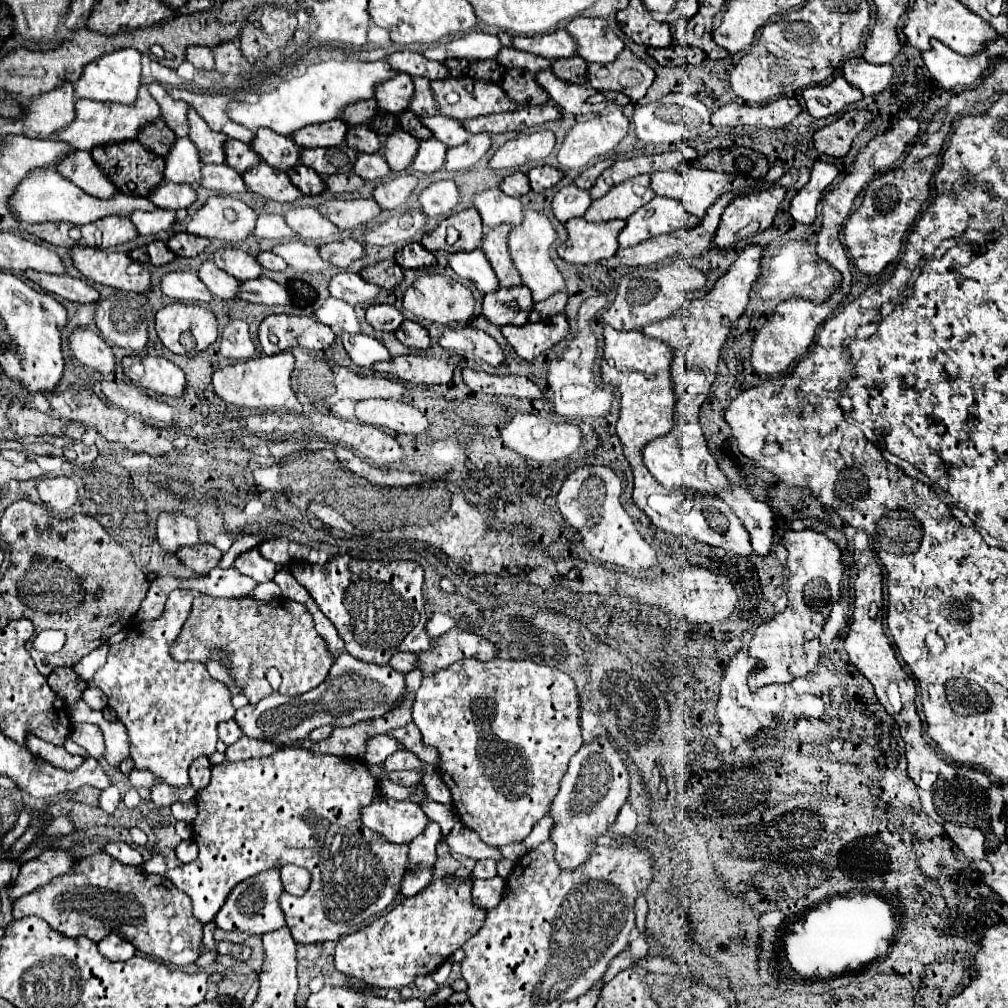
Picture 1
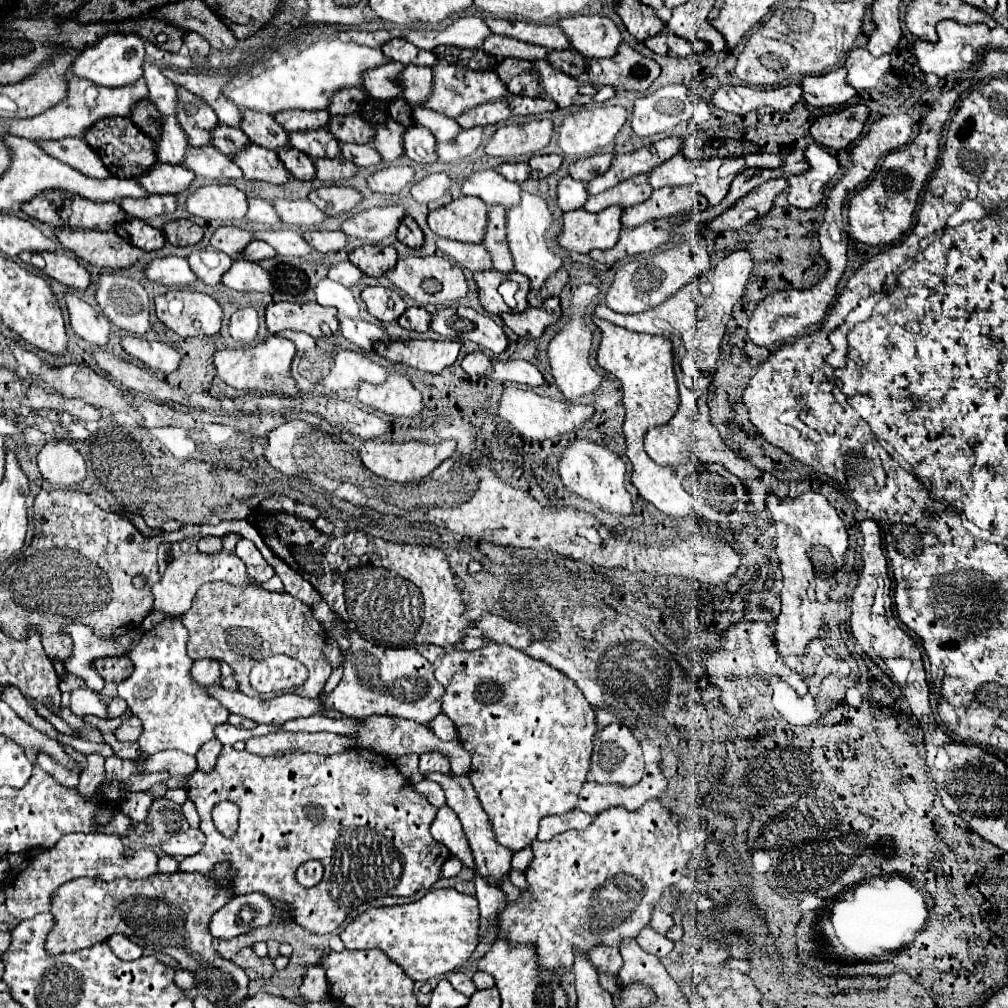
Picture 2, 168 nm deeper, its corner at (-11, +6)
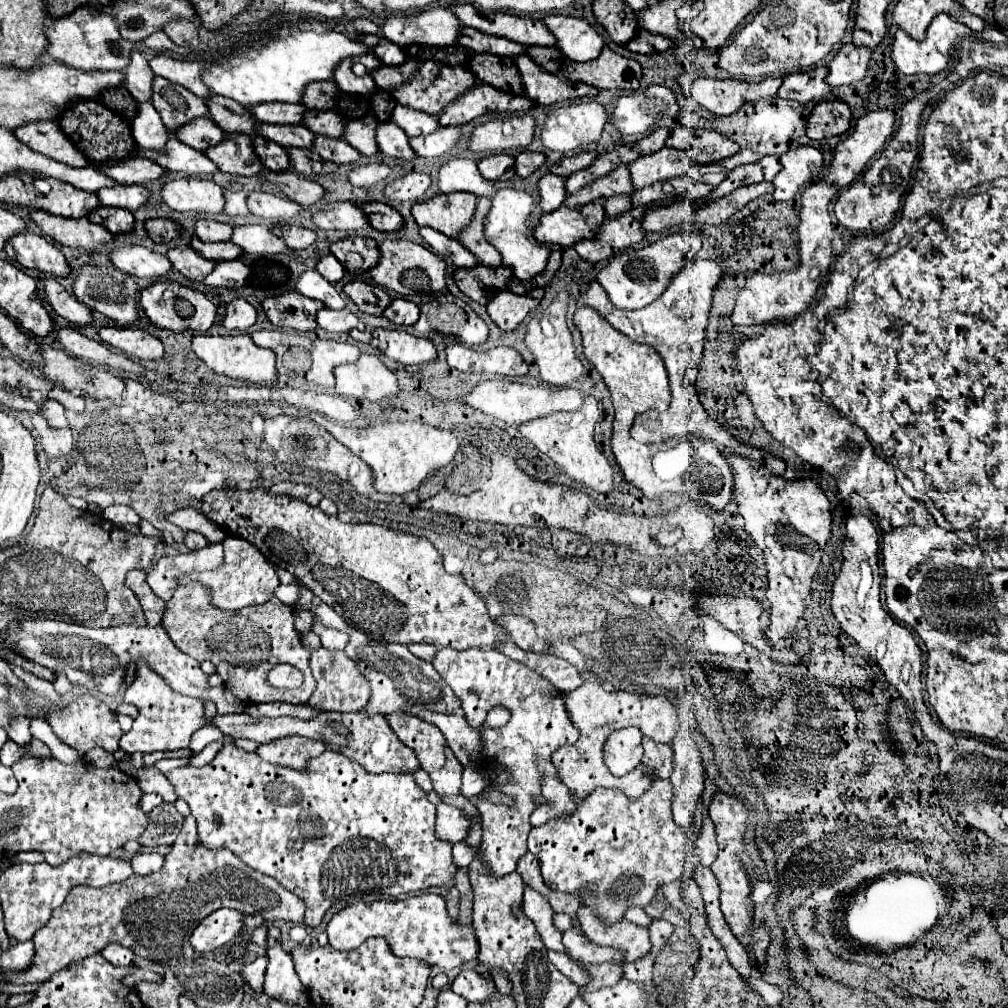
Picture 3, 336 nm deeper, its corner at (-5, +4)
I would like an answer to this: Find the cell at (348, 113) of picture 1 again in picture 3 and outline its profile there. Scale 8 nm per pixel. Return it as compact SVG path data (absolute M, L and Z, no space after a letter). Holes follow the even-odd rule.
M311 82L311 86L303 90L303 106L309 110L331 110L335 104L335 94L335 82Z

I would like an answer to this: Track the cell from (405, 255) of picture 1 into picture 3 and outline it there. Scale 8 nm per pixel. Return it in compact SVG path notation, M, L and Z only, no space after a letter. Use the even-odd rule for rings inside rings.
M365 202L365 204L357 204L359 208L363 208L363 212L367 214L367 220L373 228L383 230L383 232L393 232L399 230L403 226L403 218L401 214L391 208L389 204L383 202Z

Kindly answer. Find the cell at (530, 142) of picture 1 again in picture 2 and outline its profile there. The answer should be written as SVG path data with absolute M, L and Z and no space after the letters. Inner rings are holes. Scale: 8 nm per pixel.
M533 120L519 126L503 126L489 140L485 152L489 156L521 156L543 150L553 136L551 120Z

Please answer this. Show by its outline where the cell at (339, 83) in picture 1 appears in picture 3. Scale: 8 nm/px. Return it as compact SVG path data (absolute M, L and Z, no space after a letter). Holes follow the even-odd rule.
M313 30L291 32L285 38L271 40L257 58L247 58L237 66L231 66L217 76L211 70L203 70L201 80L211 90L211 94L221 94L237 100L241 106L249 108L253 104L263 102L289 102L299 104L303 96L303 88L313 80L331 80L335 66L345 58L355 58L367 52L357 40L347 38L341 32L327 30L323 34Z

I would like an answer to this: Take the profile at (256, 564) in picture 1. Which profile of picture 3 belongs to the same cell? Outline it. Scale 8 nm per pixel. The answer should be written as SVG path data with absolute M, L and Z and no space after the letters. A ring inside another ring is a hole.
M227 536L223 540L223 566L211 572L195 572L195 574L185 574L177 578L177 586L185 586L191 582L201 582L209 594L211 594L211 604L221 610L239 610L257 602L267 602L275 596L275 588L281 584L275 568L271 562L265 560L265 556L247 540L239 536Z

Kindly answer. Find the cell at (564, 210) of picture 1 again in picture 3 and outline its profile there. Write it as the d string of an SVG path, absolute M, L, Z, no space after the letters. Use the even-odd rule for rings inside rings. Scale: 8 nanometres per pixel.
M543 174L537 182L537 188L539 188L539 196L541 196L539 208L543 212L551 212L551 210L559 208L567 196L563 178L559 178L555 174Z

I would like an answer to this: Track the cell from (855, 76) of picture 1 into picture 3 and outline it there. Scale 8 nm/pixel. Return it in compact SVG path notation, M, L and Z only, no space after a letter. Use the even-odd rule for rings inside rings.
M843 44L841 50L835 54L835 58L829 62L827 84L841 86L841 84L853 84L857 80L863 80L869 58L871 58L871 50L867 50L865 46Z

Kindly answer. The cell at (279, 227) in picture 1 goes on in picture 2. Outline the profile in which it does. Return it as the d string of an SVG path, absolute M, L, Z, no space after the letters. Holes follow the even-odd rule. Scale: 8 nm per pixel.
M249 198L247 220L267 224L267 226L281 226L281 220L277 220L277 212L273 204L267 200L259 200L259 198Z

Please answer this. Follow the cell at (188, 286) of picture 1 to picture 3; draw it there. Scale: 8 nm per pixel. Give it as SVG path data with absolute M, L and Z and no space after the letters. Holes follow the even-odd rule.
M131 244L115 248L109 254L109 260L121 272L137 278L163 278L173 270L171 262L163 254L157 254L143 246L131 246Z

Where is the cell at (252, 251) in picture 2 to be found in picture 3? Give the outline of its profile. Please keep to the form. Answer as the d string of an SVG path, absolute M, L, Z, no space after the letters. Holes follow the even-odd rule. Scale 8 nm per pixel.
M193 236L189 240L189 246L193 246L193 250L197 254L201 254L207 260L235 260L241 256L239 246L231 244L231 242L201 242L197 236Z

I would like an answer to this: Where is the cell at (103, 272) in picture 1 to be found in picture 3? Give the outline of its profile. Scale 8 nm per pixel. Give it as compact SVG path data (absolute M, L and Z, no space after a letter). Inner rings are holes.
M29 210L29 216L47 236L71 248L85 248L95 252L101 244L113 240L107 228L93 224L89 218L59 218L43 210Z

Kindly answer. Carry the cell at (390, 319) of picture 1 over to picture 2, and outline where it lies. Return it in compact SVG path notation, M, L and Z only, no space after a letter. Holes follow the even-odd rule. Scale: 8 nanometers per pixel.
M369 286L361 292L361 298L369 310L369 314L373 314L379 322L389 324L399 320L399 316L405 312L405 302L403 298L391 290L391 288L383 288L383 286Z

